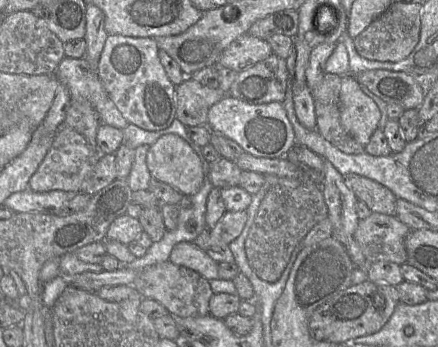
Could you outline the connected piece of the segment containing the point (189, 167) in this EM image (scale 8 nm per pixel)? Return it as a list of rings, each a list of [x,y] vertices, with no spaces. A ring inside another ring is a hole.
[[[166,134],[149,147],[146,164],[153,179],[192,196],[201,188],[201,161],[191,146],[177,134]]]

